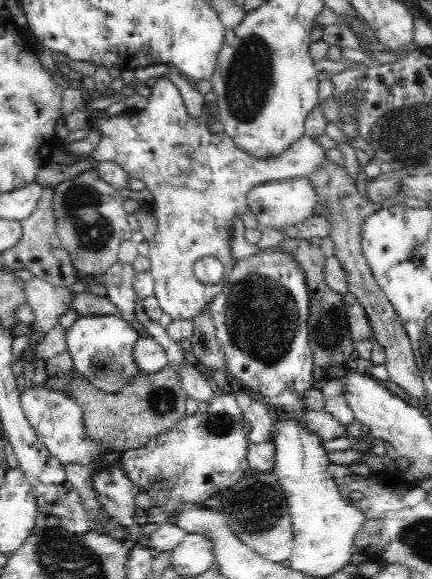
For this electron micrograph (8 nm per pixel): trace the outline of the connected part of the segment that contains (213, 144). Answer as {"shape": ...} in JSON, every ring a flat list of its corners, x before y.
{"shape":[[167,76,154,79,150,86,151,95,148,106,138,110,138,114,125,111,122,114,106,117,106,111,98,111,84,100,82,109,93,119,93,125,101,131,101,140,91,153,82,158,64,151,62,143,52,152,52,160,58,164,76,164,80,160,114,161,128,174,129,178,138,178,153,194,153,203,147,208,154,211,157,226,153,240,148,242,151,266,151,276,155,281,156,298,162,312,171,316,171,320,192,320,194,315,201,312,213,302,213,298,220,294,221,286,206,286,194,275,193,268,196,260,207,256,218,259,224,266,224,278,232,274,237,262,230,256,230,240,232,240,232,218,234,214,242,214,246,204,246,196,251,188,272,180,284,178,306,177,316,165,326,159,326,149,315,142,314,137,302,136,290,148,268,157,256,157,252,153,244,152,226,135,208,132,208,122,204,114,196,118,188,118,184,100,180,91]]}

